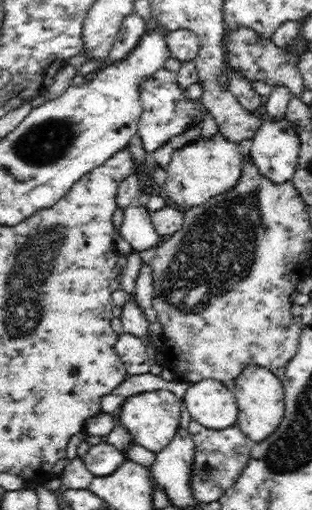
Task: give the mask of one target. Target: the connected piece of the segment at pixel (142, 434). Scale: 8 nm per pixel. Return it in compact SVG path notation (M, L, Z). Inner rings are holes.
M159 389L131 395L117 411L118 425L127 428L134 443L157 454L175 437L183 408L184 400L169 390Z

